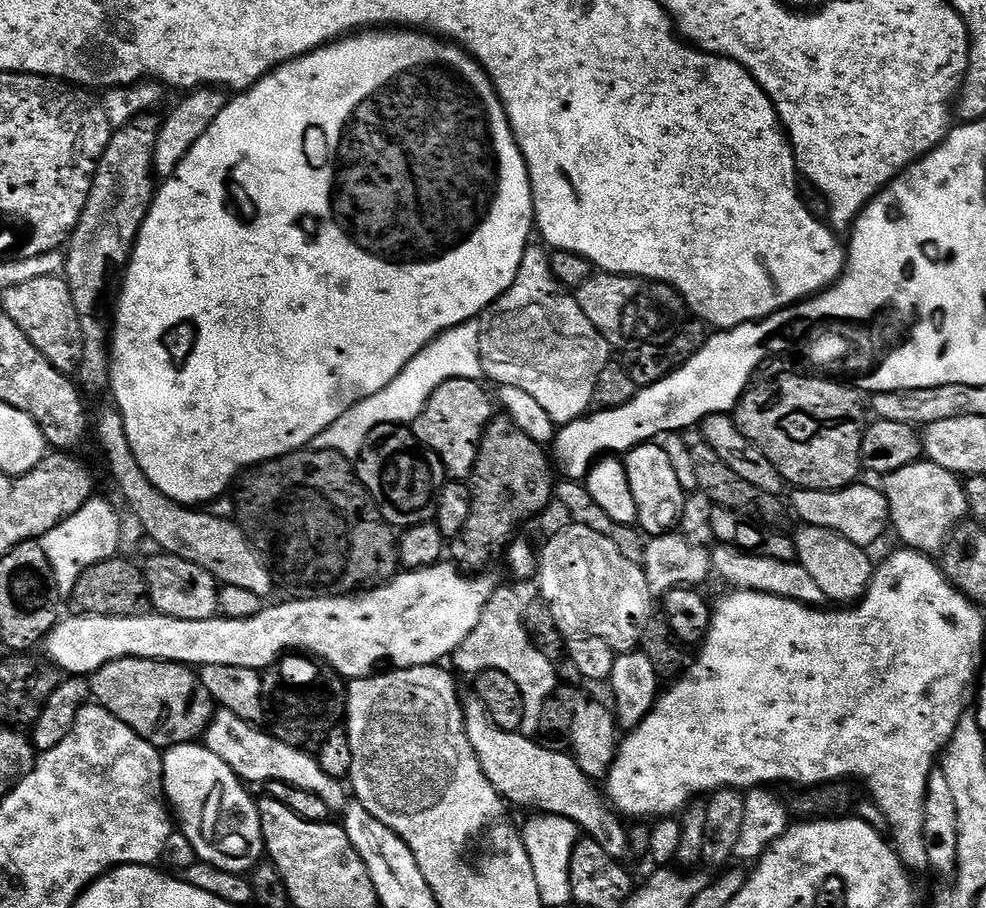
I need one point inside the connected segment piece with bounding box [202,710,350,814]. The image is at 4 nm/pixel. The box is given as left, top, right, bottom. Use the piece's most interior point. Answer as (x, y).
(252, 754)

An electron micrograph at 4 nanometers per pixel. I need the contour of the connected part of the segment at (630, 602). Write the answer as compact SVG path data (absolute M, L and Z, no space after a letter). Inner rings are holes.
M572 523L562 530L562 534L547 537L545 544L548 545L538 552L538 596L548 605L550 614L554 614L557 630L568 638L605 640L618 654L633 651L640 643L642 630L654 616L654 597L650 586L646 586L643 567L630 562L630 558L623 556L609 536L590 530L590 526Z

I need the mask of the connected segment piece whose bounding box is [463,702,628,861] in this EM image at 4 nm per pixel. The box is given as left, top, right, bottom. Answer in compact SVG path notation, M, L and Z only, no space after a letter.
M471 703L463 705L464 733L490 786L494 786L507 803L509 800L520 808L536 808L532 810L574 822L587 839L598 842L615 860L623 861L628 855L625 825L620 825L621 819L609 811L601 797L601 801L596 797L596 788L592 785L595 783L576 765L575 758L567 751L546 750L520 731L503 732L494 726L480 703Z

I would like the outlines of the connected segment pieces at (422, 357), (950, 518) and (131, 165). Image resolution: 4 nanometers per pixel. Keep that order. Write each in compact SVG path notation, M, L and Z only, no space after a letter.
M469 322L459 324L450 330L446 330L438 338L434 338L424 347L420 353L412 359L378 394L358 402L338 422L334 422L322 434L312 439L311 450L330 450L349 458L359 457L362 446L370 434L383 424L411 425L413 420L422 414L426 402L430 402L430 394L442 386L442 382L450 382L454 378L466 378L467 380L480 380L484 376L484 359L480 357L480 326L479 323Z
M917 462L910 466L902 466L902 470L894 470L883 477L882 491L888 503L888 518L891 527L896 528L896 536L903 547L911 548L914 552L936 554L943 549L944 541L949 532L969 515L968 495L964 493L961 477L952 472L942 470L942 466L927 462Z
M145 114L125 124L123 128L115 129L112 140L106 146L102 158L98 162L96 172L92 175L90 194L86 198L86 206L82 210L80 220L76 223L76 229L71 234L66 244L66 259L62 273L67 280L74 306L78 310L78 318L82 326L82 338L84 339L84 353L80 359L78 369L78 384L85 393L105 391L108 388L108 353L110 351L110 324L100 311L104 308L104 291L112 280L112 275L119 273L127 265L132 256L132 248L140 233L140 227L152 205L154 195L154 169L152 167L152 155L156 149L156 135L160 133L161 121L155 120L155 115Z

